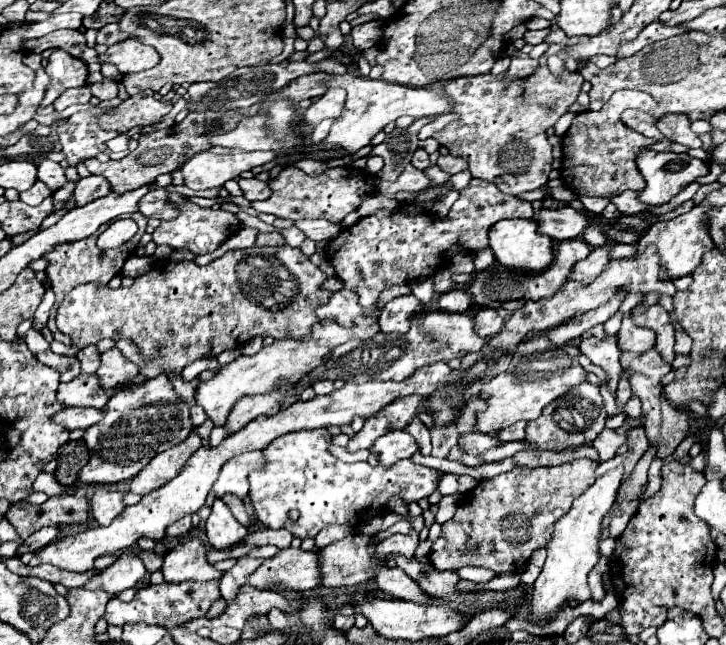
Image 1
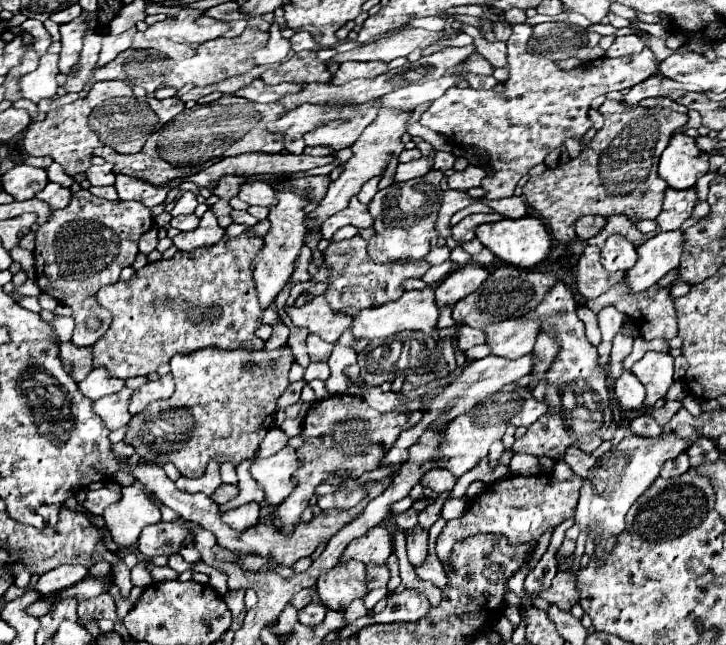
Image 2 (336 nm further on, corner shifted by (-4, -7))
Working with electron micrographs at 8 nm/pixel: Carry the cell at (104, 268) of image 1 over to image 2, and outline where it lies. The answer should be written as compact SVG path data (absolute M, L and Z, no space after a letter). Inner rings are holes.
M81 189L79 193L73 195L71 203L65 209L53 211L51 219L37 229L37 235L35 235L37 247L33 251L33 255L35 255L35 283L41 289L41 293L47 293L53 299L57 299L59 303L69 305L73 309L75 331L73 331L71 341L77 347L91 347L91 345L95 345L97 339L111 325L111 313L105 307L99 307L95 295L97 295L97 291L103 285L117 283L123 267L133 265L135 255L139 253L137 241L151 227L153 227L153 215L151 215L151 209L145 207L143 203L139 203L139 201L107 201L107 199L99 199L99 197L91 195L89 191ZM91 315L101 317L101 321L103 321L101 329L89 331L85 327L85 319L91 317Z

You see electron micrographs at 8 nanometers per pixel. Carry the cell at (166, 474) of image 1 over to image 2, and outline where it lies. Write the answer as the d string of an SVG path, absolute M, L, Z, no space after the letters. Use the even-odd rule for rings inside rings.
M135 481L135 485L123 487L121 501L107 507L103 519L111 539L121 547L131 547L139 541L143 527L161 521L161 513L149 501L143 485Z

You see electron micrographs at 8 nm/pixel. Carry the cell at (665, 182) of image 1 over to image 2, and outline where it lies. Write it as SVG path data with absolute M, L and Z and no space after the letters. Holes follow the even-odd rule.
M683 131L671 137L659 163L659 177L667 181L673 189L689 189L695 185L699 175L709 169L709 153L695 145L693 137L683 135Z

